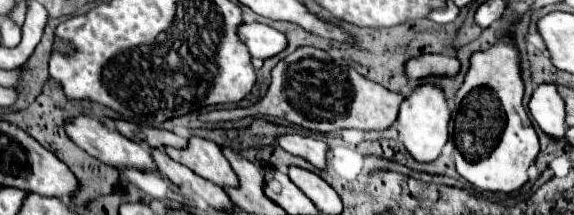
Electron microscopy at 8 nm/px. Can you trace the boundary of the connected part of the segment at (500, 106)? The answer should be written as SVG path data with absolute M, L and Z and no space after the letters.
M510 38L472 56L470 70L454 98L452 138L464 158L464 162L454 162L456 172L474 188L512 194L528 182L528 168L538 156L540 144L522 106L522 94L524 84L520 78L518 50Z

